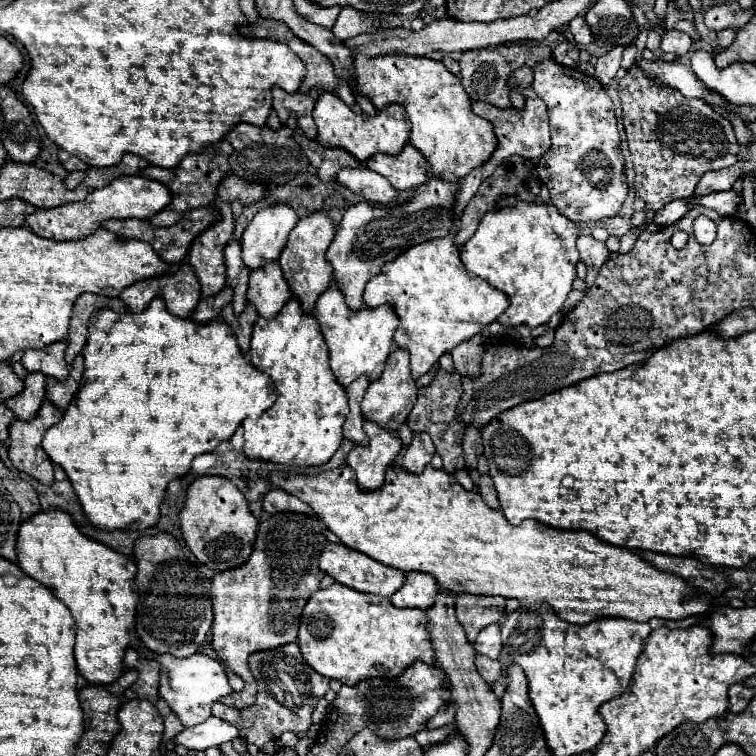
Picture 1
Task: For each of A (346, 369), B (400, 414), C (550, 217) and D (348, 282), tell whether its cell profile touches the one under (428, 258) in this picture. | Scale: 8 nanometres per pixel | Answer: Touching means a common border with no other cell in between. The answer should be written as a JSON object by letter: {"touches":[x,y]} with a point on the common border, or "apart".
{"A":{"touches":[396,316]},"B":{"touches":[409,360]},"C":{"touches":[485,281]},"D":{"touches":[396,258]}}

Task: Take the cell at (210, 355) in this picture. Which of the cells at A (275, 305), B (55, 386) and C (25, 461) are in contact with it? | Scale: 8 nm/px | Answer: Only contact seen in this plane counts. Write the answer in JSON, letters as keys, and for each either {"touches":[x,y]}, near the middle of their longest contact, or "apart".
{"A":"apart","B":{"touches":[73,398]},"C":{"touches":[43,438]}}

